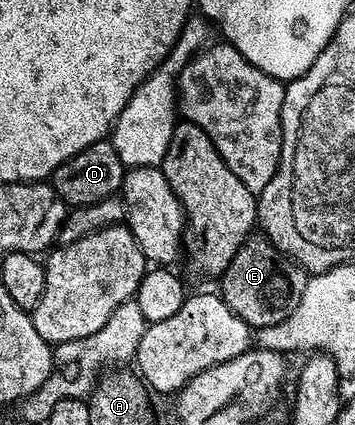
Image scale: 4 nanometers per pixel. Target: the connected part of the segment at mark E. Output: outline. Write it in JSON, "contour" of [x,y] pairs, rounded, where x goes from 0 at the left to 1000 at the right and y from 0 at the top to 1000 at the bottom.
{"contour":[[[713,548],[676,579],[670,595],[659,595],[659,614],[648,614],[631,645],[617,649],[614,692],[656,736],[699,760],[701,772],[724,774],[803,755],[837,725],[868,654],[842,619],[800,600],[741,551]]]}

